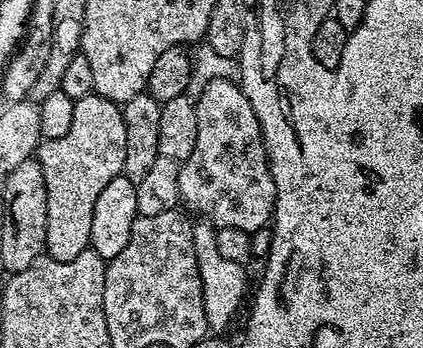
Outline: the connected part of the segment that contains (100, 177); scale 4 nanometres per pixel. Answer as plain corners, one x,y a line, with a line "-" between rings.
94,93
76,100
73,105
75,117
71,117
71,129
67,129
67,133
63,137
44,140
35,152
37,163
43,169
43,181
47,181
47,237
45,238
45,249
47,254
57,261
71,261
75,257
79,257
79,253
83,253
89,247
91,216
95,213
95,201
99,198
99,193
103,193
103,188
105,188
116,175
122,174
123,157
127,157
127,129
125,128
125,122
121,116
121,107
118,106
118,104
113,104
109,99
104,99
101,95
104,94

